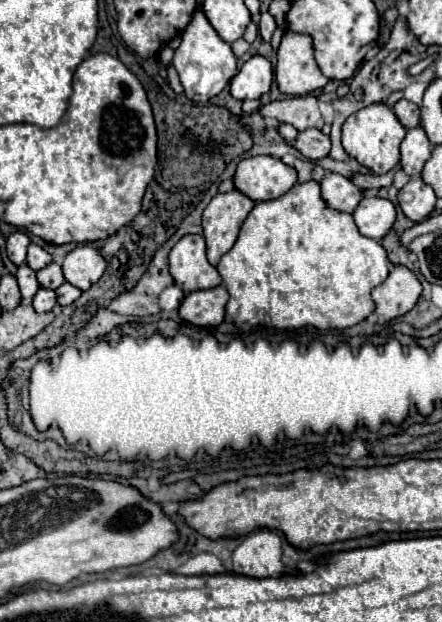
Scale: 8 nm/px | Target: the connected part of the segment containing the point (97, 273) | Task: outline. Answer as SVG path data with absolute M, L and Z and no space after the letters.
M76 246L72 252L66 254L62 270L64 270L64 278L72 286L80 290L88 290L104 274L106 260L96 248Z

